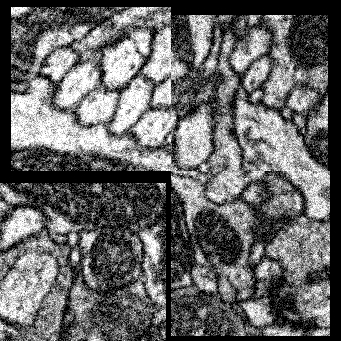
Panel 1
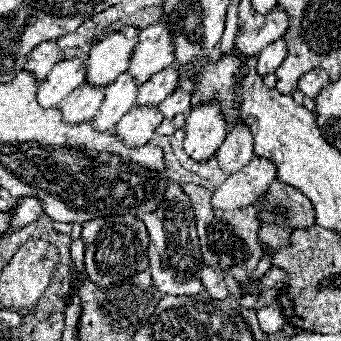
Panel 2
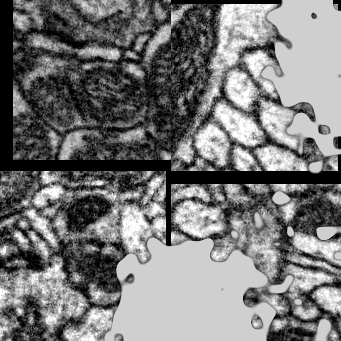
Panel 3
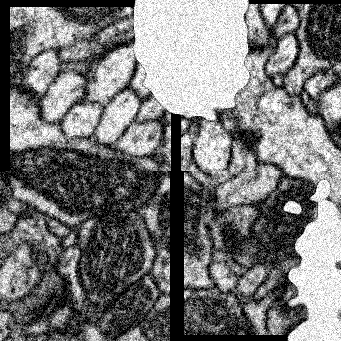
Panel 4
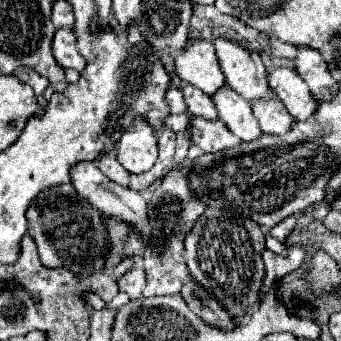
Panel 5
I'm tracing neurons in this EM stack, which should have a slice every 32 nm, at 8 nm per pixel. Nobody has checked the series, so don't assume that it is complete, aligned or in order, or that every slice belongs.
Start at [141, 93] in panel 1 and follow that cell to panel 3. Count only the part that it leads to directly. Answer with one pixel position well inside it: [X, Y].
[242, 128]

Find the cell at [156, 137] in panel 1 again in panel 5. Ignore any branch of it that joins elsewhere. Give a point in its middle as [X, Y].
[212, 137]

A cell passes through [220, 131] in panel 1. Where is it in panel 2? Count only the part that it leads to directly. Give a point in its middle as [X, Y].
[235, 153]

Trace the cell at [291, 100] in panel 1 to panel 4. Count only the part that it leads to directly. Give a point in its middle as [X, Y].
[322, 81]

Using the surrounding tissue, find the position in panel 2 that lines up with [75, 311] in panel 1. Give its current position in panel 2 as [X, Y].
[80, 299]

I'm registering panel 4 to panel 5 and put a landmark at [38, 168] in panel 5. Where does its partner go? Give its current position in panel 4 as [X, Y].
[312, 170]

